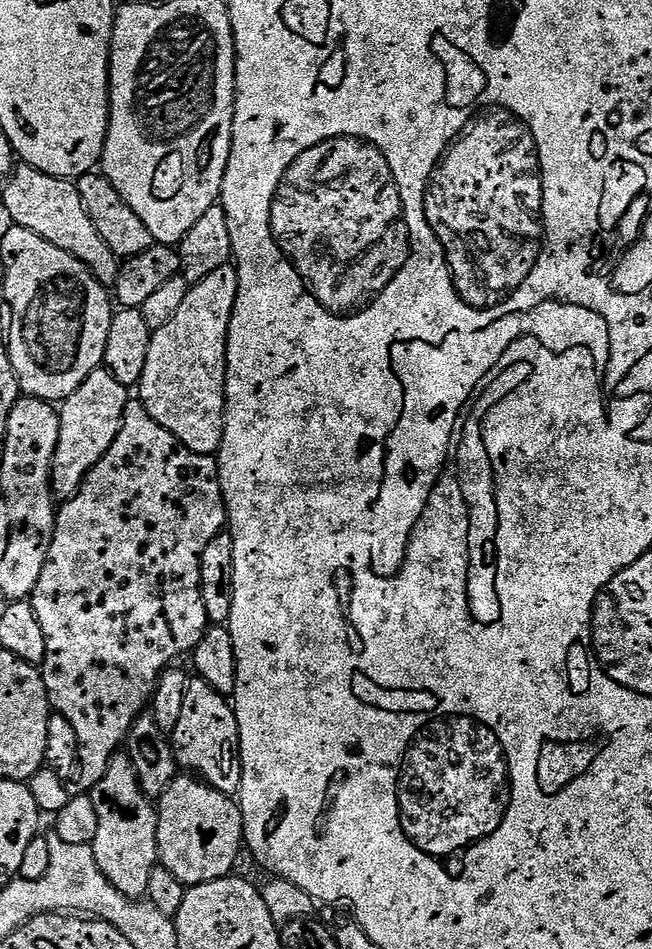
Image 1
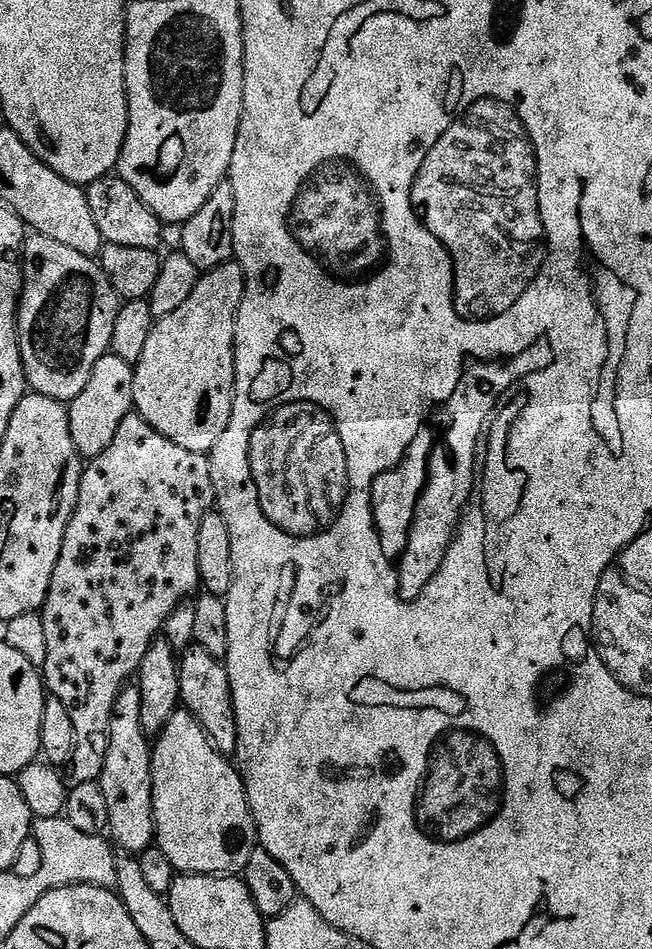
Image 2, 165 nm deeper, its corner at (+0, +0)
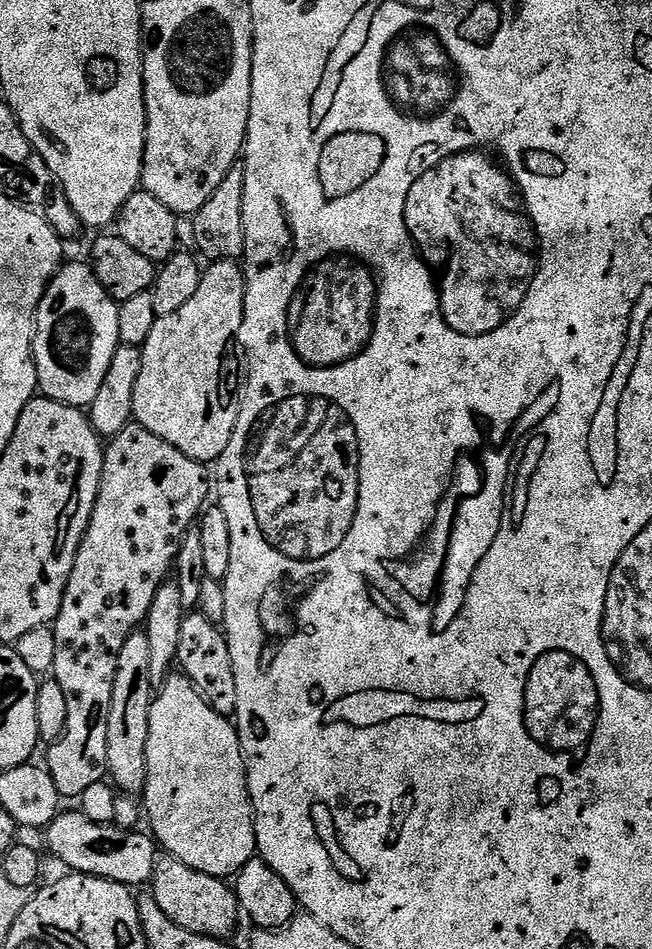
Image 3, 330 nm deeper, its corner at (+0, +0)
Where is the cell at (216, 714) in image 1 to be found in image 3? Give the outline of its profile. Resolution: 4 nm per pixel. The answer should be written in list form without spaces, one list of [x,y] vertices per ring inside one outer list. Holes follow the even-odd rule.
[[[199,610],[189,611],[182,622],[182,631],[178,634],[176,664],[184,667],[181,668],[183,675],[190,678],[190,682],[196,687],[198,694],[202,694],[202,698],[211,708],[218,710],[218,714],[223,716],[235,717],[238,706],[238,686],[234,686],[234,666],[230,658],[228,637],[224,635],[220,624],[210,622],[210,618],[203,616]]]

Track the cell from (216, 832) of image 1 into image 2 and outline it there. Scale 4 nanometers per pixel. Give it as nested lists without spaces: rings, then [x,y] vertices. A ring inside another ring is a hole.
[[[176,711],[155,739],[152,749],[152,809],[156,823],[155,847],[170,858],[177,873],[234,876],[243,873],[258,846],[256,823],[237,765],[208,741],[208,735],[189,712]]]

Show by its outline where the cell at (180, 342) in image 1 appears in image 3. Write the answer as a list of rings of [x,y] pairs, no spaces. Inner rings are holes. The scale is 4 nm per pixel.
[[[217,260],[209,263],[203,269],[198,291],[190,302],[174,310],[174,314],[157,316],[154,330],[150,330],[150,338],[146,338],[142,346],[142,374],[138,374],[138,386],[134,386],[132,399],[135,423],[205,466],[219,461],[226,446],[230,446],[230,438],[238,422],[242,399],[242,364],[238,356],[236,361],[232,344],[234,348],[234,341],[240,335],[245,294],[244,269],[237,261]]]

